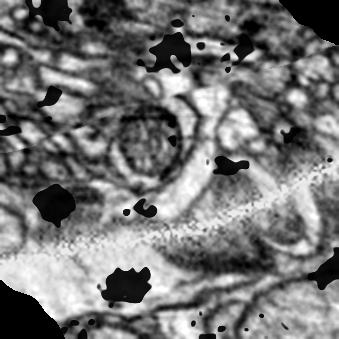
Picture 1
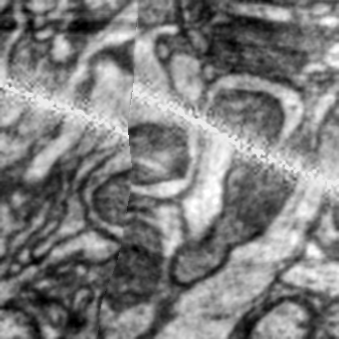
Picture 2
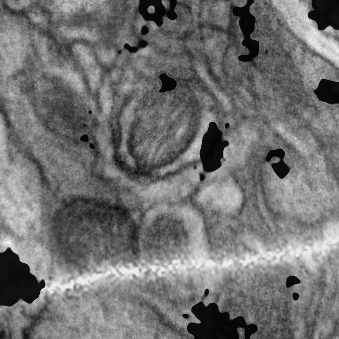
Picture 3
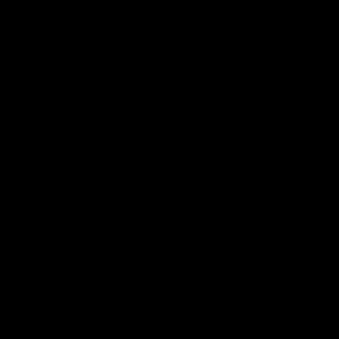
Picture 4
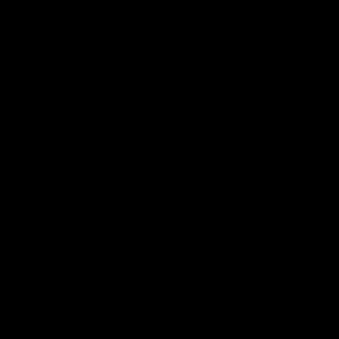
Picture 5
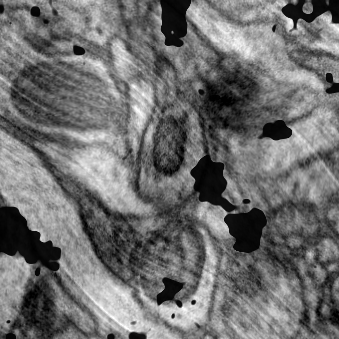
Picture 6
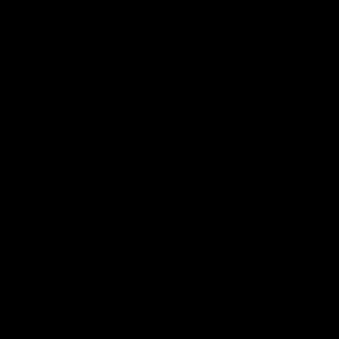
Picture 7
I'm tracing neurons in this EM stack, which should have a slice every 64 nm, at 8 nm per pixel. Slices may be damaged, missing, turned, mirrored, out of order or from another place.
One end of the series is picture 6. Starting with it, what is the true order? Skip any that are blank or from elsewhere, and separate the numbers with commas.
6, 2, 1, 3

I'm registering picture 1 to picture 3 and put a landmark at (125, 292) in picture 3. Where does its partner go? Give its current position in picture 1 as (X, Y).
(267, 280)

